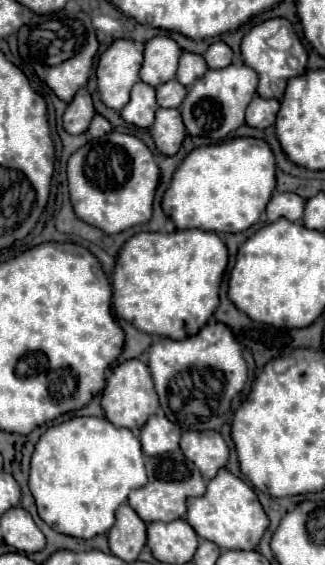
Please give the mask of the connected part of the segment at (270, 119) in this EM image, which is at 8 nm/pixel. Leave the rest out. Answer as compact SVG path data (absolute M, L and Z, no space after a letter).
M255 95L247 107L247 113L245 113L247 125L257 127L257 129L267 129L275 123L277 111L279 111L277 99L263 99L263 97Z

